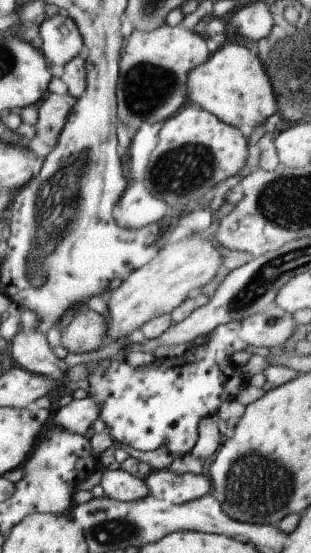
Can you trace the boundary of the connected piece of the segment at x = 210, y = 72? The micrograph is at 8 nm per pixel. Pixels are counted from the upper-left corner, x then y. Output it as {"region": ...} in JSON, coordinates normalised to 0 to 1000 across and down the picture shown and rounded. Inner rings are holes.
{"region":[[[762,78],[723,81],[678,96],[659,114],[608,128],[601,179],[749,230],[846,226],[871,208],[897,204],[897,193],[875,148],[839,118],[839,107],[801,85]]]}

